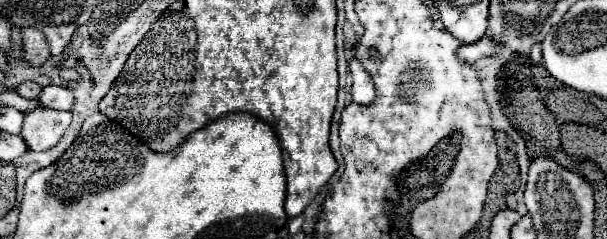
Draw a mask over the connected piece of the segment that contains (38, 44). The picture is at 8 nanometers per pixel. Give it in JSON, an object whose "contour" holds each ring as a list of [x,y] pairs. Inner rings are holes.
{"contour":[[[35,28],[23,30],[23,44],[25,44],[25,58],[35,66],[43,64],[51,56],[49,46],[45,42],[45,36]]]}

